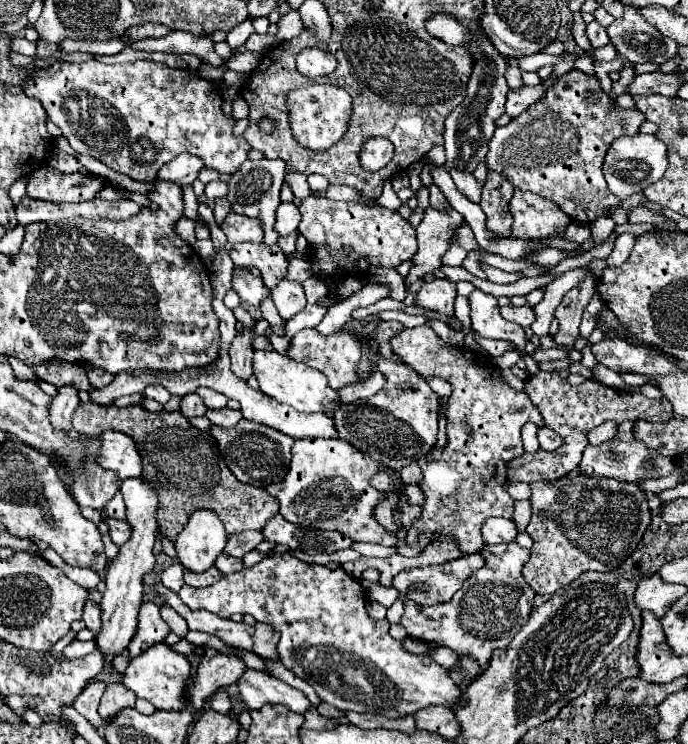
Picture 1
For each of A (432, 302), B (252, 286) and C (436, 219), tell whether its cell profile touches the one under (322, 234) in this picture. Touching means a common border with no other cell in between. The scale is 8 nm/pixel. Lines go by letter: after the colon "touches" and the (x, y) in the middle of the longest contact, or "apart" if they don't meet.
A: apart
B: apart
C: touches (416, 244)

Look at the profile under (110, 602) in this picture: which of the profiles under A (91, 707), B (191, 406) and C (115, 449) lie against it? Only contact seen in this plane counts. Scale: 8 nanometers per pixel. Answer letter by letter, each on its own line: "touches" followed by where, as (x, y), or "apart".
A: touches (99, 681)
B: apart
C: touches (130, 478)

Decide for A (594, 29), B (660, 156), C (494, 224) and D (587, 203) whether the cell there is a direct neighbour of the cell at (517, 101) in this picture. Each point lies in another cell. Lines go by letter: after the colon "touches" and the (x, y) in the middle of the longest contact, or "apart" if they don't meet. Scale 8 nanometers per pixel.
A: apart
B: apart
C: apart
D: touches (533, 104)

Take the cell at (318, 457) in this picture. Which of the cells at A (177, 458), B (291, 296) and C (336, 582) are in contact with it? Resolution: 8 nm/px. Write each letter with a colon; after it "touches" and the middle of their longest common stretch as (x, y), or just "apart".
A: touches (275, 498)
B: apart
C: apart

